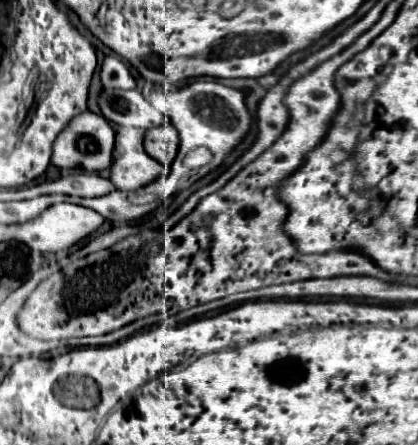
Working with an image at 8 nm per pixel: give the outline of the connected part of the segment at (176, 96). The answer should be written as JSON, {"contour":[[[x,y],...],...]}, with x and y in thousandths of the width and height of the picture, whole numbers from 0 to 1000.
{"contour":[[[467,180],[452,193],[438,198],[376,198],[376,193],[347,193],[337,202],[347,220],[390,256],[409,265],[409,279],[428,292],[428,346],[423,360],[438,360],[447,342],[457,342],[471,328],[490,328],[505,337],[514,369],[533,369],[538,355],[572,328],[572,319],[596,301],[605,261],[596,256],[586,238],[586,220],[572,202],[543,198],[524,184],[505,180]]]}

